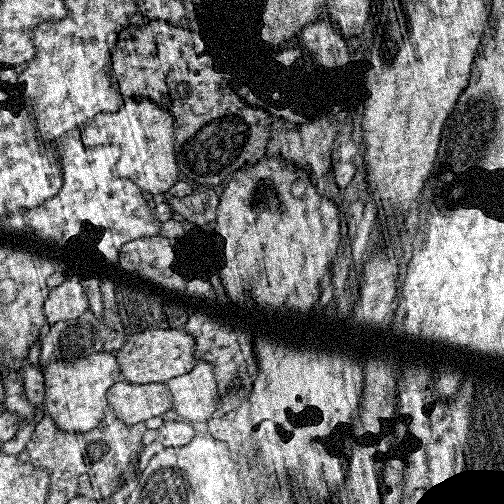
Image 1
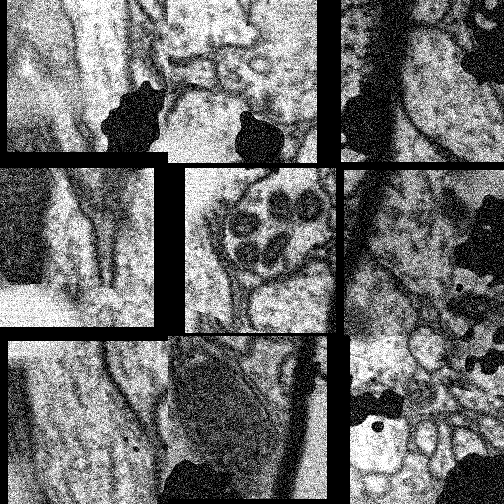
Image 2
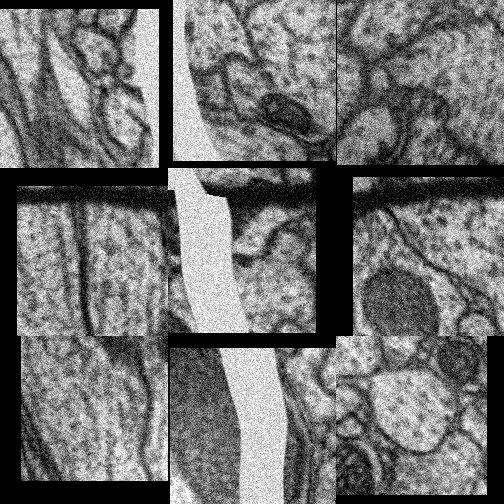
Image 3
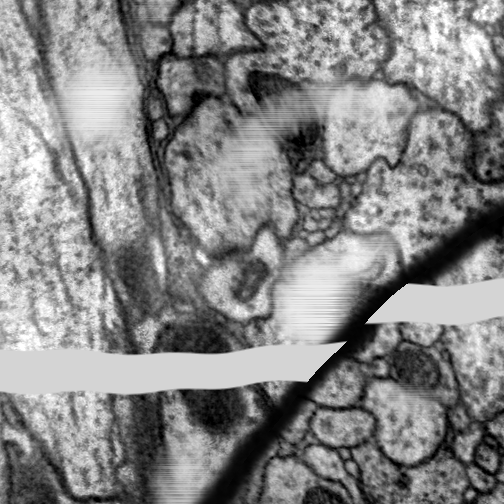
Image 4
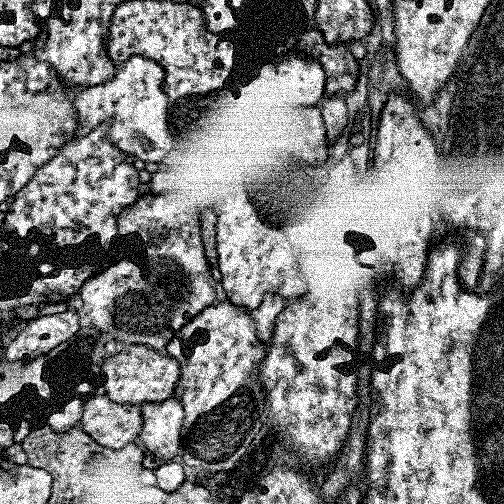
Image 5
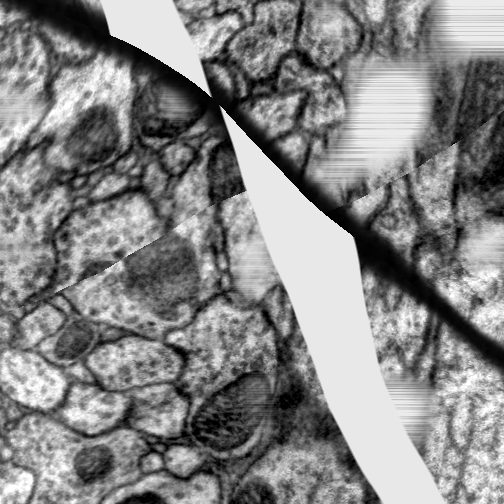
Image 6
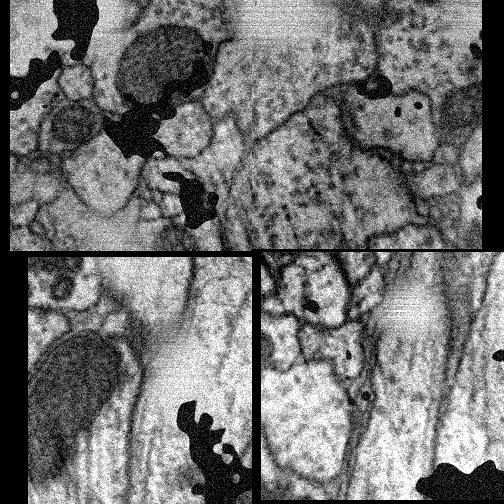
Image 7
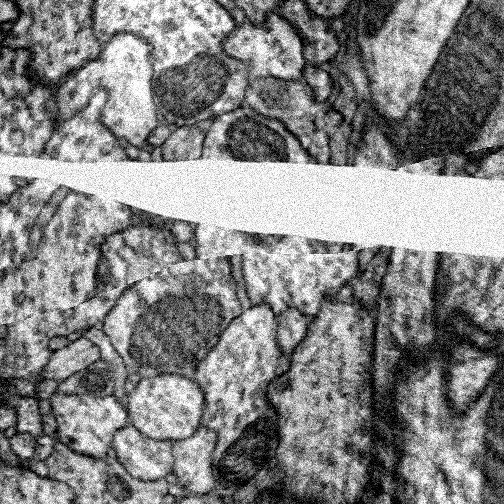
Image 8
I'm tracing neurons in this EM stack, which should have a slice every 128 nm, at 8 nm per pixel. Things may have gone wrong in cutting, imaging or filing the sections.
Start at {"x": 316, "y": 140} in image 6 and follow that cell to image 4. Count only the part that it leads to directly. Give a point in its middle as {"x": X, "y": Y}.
{"x": 156, "y": 42}

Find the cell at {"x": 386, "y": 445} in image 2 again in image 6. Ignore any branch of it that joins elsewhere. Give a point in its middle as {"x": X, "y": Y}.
{"x": 23, "y": 375}

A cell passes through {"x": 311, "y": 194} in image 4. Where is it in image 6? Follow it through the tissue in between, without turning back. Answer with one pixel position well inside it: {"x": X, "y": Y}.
{"x": 178, "y": 158}

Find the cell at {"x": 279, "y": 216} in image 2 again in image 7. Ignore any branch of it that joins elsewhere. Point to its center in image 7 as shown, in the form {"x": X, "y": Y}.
{"x": 63, "y": 273}

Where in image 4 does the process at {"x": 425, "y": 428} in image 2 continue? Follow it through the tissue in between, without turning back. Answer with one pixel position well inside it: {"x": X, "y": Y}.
{"x": 463, "y": 447}

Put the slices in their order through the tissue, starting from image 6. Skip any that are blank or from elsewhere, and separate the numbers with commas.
6, 5, 8, 1, 4, 7, 3, 2

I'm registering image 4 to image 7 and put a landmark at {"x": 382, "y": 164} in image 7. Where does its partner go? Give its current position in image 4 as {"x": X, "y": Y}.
{"x": 370, "y": 181}

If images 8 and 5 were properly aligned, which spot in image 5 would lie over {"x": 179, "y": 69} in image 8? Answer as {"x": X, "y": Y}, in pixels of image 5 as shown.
{"x": 200, "y": 100}

